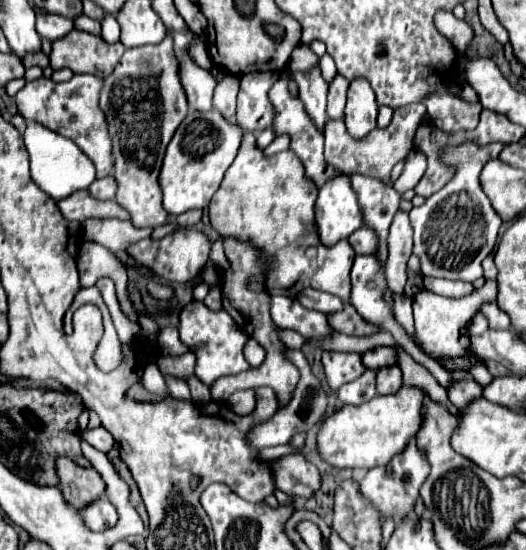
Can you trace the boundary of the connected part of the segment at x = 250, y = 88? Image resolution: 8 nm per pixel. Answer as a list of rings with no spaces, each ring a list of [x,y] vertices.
[[[252,72],[242,76],[236,120],[240,126],[244,126],[244,130],[264,130],[272,126],[274,110],[268,90],[278,76],[278,72]]]

